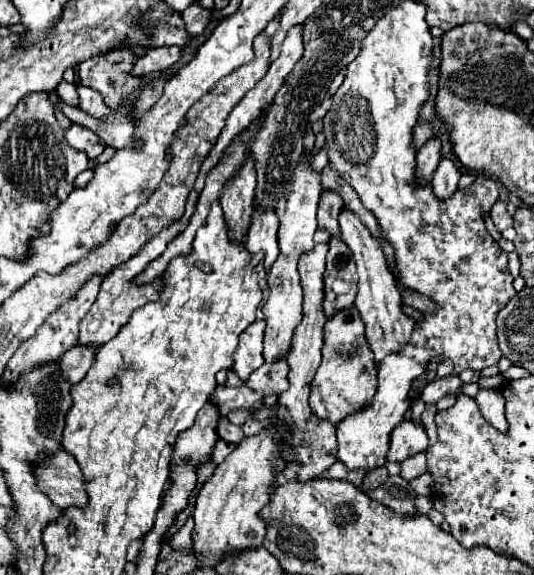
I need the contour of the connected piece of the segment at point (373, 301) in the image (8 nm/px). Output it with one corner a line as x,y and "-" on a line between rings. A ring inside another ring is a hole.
349,210
341,212
339,224
341,224
343,242
351,248
353,258
357,262
359,290
357,290
357,298
355,298
355,308
359,310
359,316
365,324
365,338
367,338
373,354
375,354
375,364
381,364
381,360
385,356
401,352
409,344
415,320
411,316
407,316
401,308
403,306
401,294
397,290
395,276
389,272
389,268
385,264
381,244
377,244
377,240
373,240
373,236
369,236
369,230

